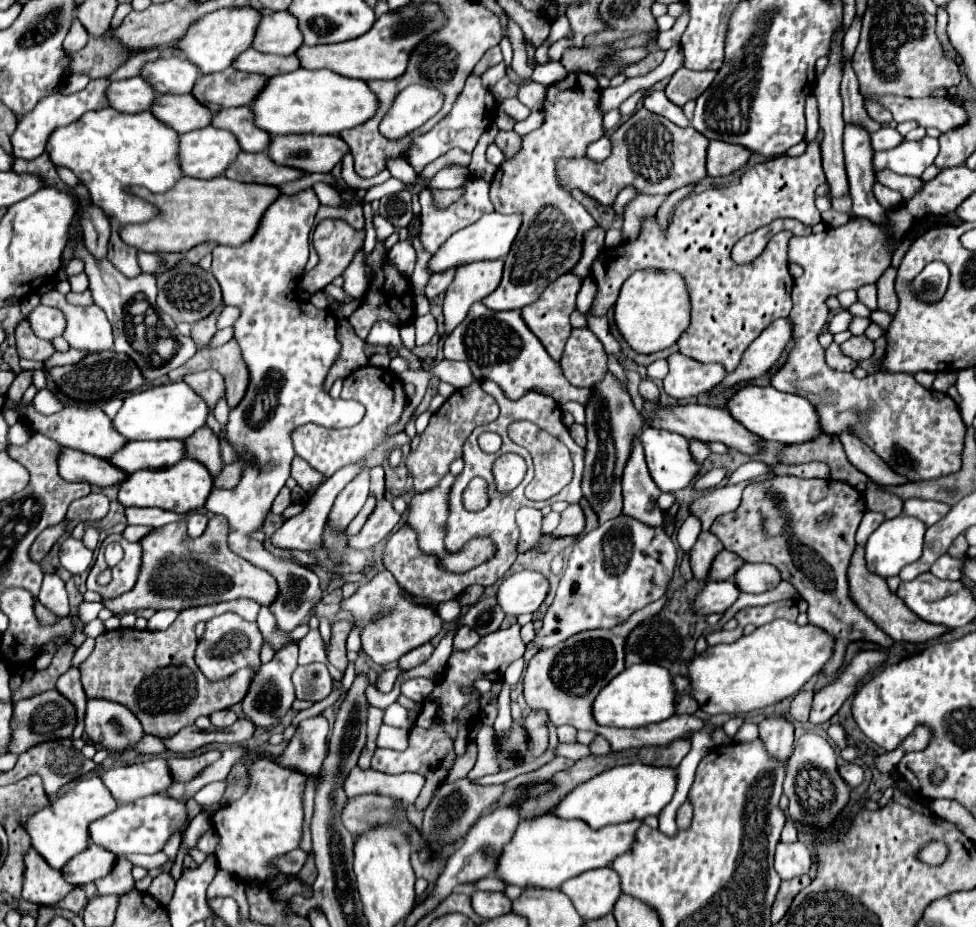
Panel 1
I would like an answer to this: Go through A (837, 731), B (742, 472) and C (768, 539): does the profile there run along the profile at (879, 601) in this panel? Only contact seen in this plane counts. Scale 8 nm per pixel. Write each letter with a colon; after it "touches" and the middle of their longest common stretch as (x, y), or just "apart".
A: apart
B: apart
C: touches (857, 605)

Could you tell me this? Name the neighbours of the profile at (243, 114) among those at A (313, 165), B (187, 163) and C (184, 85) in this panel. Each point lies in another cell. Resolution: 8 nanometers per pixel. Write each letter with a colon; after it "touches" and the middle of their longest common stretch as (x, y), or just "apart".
A: touches (269, 143)
B: touches (231, 134)
C: apart

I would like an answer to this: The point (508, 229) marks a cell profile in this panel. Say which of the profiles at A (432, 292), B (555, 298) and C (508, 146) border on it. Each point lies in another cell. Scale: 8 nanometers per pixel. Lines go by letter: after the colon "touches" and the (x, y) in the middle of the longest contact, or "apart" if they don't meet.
A: touches (446, 268)
B: apart
C: apart

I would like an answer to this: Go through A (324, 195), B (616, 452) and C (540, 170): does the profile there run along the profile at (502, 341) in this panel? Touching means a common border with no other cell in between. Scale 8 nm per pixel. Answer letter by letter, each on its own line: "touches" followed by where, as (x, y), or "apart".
A: apart
B: touches (590, 395)
C: touches (498, 311)

